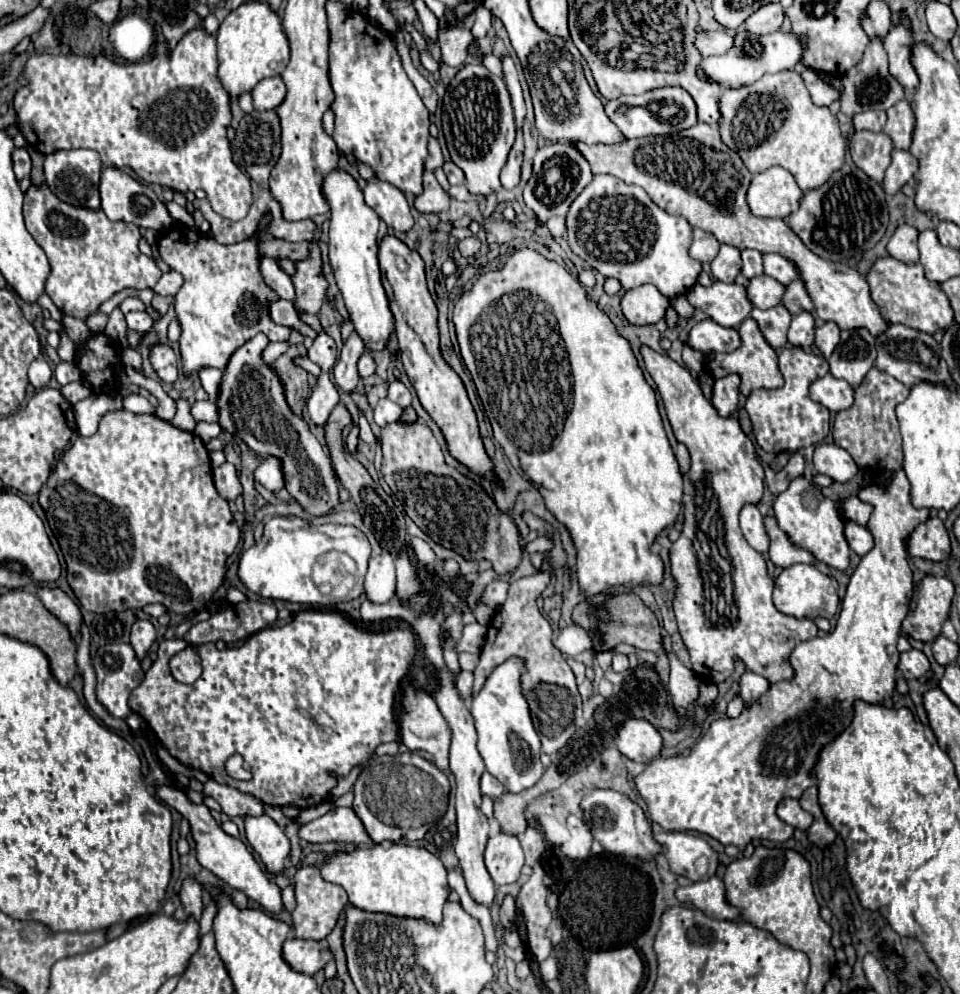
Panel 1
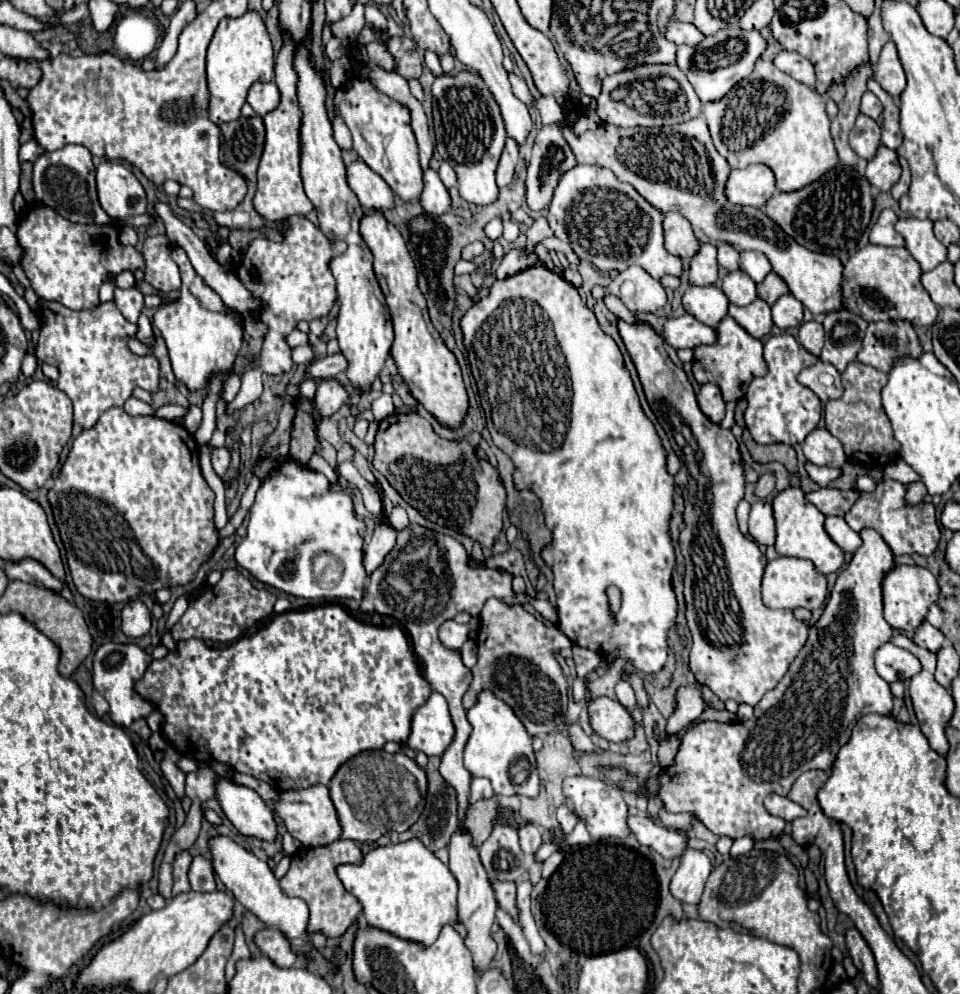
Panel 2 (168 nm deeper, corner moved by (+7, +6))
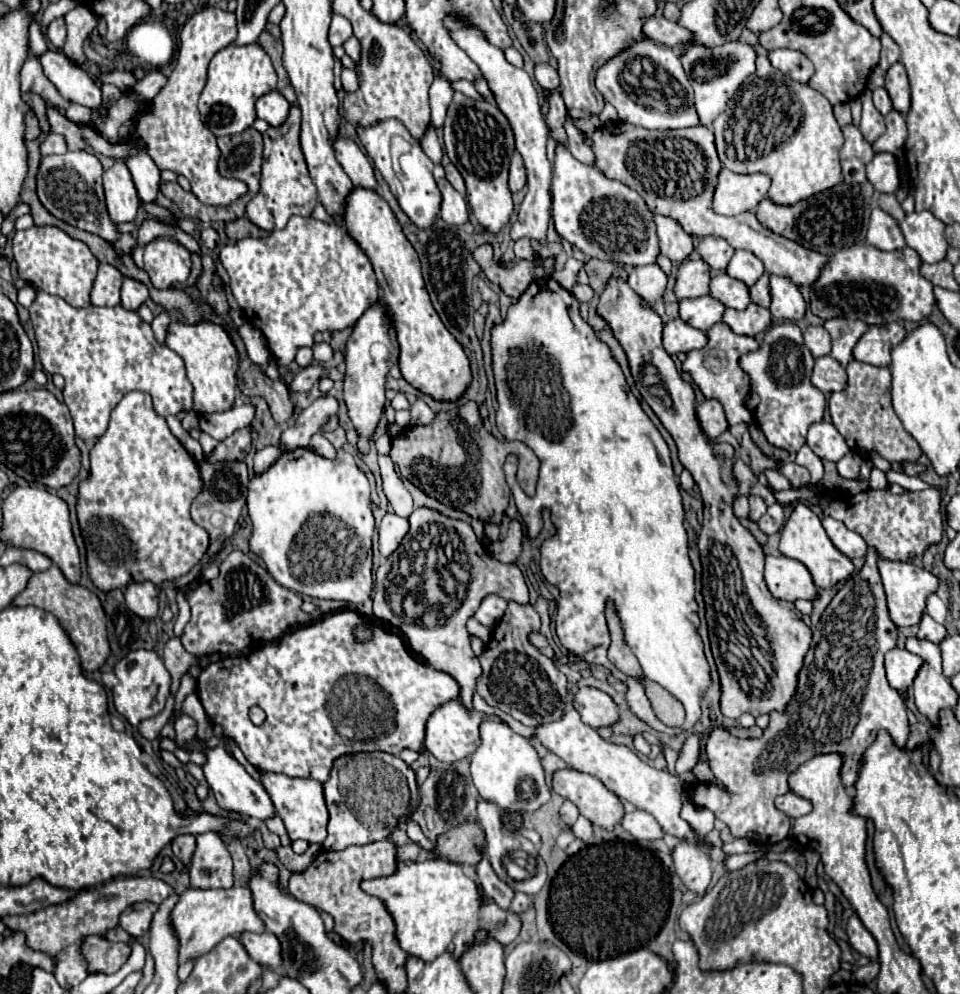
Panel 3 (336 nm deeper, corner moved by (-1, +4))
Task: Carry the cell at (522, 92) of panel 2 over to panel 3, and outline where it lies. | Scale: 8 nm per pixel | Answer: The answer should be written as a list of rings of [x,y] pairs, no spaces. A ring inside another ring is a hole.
[[[626,123],[600,127],[592,135],[592,151],[596,155],[594,165],[606,177],[618,179],[638,191],[654,213],[676,219],[694,237],[716,235],[728,241],[734,249],[752,251],[758,259],[762,259],[766,271],[772,275],[784,275],[798,287],[810,287],[816,281],[816,275],[824,269],[824,263],[828,263],[826,255],[804,249],[796,241],[768,231],[768,227],[764,227],[754,213],[726,217],[712,209],[712,195],[722,163],[718,159],[710,127],[696,125],[674,131],[650,131]]]

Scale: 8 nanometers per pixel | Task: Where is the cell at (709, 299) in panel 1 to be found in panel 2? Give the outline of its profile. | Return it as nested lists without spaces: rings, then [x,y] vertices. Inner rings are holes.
[[[716,285],[690,287],[682,297],[682,307],[700,323],[716,327],[728,313],[728,299]]]

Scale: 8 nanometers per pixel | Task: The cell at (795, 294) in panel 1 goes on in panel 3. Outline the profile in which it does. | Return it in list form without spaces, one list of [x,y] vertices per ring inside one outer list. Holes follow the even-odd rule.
[[[764,273],[758,283],[750,287],[750,299],[760,307],[768,307],[768,303],[772,303],[772,297],[768,295],[768,273]]]

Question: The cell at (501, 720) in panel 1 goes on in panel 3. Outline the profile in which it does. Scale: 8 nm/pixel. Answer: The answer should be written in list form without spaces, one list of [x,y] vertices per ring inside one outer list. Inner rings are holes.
[[[492,719],[480,723],[480,739],[480,747],[470,757],[470,773],[482,799],[508,811],[536,811],[550,799],[544,767],[528,739],[514,733],[504,721]]]

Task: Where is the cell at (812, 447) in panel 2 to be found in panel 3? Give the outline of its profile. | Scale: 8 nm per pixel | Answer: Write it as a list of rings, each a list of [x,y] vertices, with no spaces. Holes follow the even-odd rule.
[[[830,421],[814,423],[808,429],[808,447],[826,461],[838,463],[846,453],[850,453],[850,447],[846,445],[844,437],[838,433],[838,429]]]

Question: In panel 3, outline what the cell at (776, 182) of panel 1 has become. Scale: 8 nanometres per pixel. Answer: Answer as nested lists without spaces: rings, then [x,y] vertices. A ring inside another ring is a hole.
[[[728,169],[720,171],[714,191],[714,211],[720,215],[738,215],[744,211],[756,211],[760,199],[768,195],[772,179],[764,173],[740,175]]]

